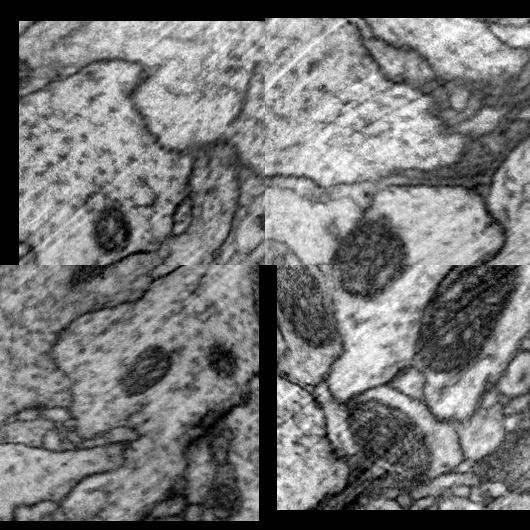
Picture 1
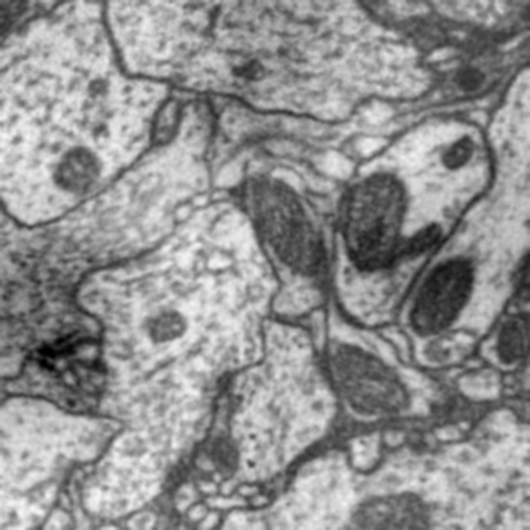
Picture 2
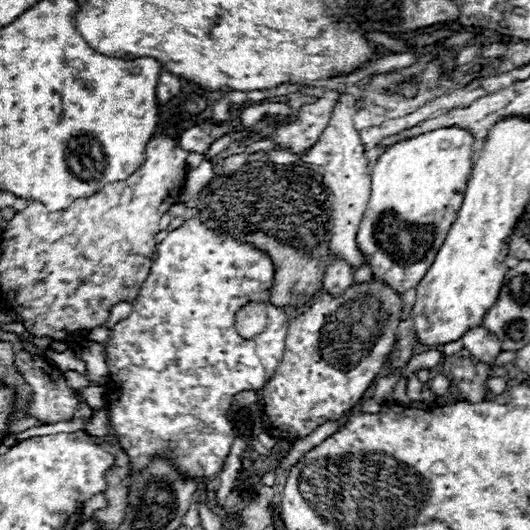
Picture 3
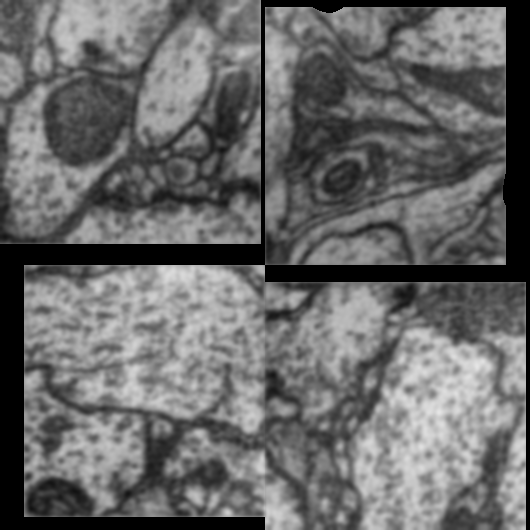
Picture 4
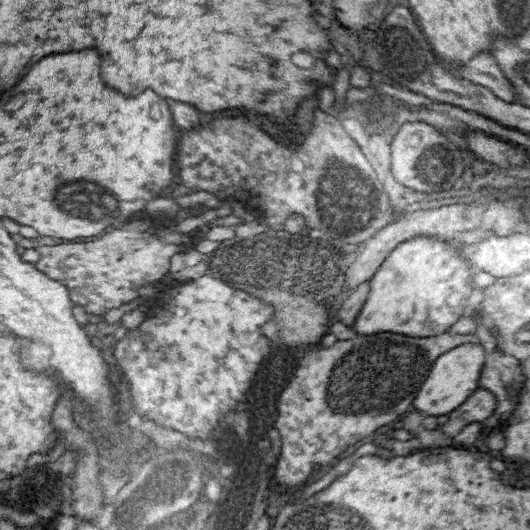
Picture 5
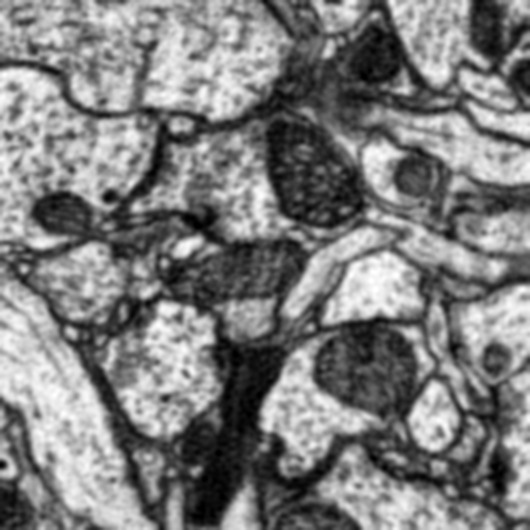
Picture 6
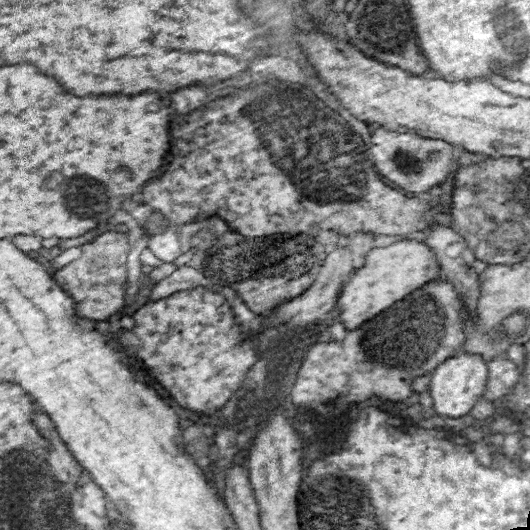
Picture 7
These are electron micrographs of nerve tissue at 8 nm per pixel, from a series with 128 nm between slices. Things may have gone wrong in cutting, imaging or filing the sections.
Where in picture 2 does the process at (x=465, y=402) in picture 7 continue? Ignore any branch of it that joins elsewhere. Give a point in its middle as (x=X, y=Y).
(x=478, y=268)

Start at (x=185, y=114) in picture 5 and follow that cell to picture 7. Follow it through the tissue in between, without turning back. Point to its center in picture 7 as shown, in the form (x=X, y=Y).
(x=187, y=100)

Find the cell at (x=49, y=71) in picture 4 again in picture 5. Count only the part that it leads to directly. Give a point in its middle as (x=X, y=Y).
(x=348, y=310)

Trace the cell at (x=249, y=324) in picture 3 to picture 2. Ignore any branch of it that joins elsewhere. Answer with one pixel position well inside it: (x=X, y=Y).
(x=289, y=402)

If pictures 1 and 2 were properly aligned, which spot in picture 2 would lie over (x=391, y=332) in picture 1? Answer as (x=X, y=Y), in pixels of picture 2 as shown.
(x=382, y=281)

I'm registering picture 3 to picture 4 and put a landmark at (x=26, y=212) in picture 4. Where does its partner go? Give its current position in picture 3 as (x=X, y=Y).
(x=295, y=410)

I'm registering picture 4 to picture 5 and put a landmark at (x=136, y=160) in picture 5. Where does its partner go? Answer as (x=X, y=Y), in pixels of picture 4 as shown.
(x=99, y=462)

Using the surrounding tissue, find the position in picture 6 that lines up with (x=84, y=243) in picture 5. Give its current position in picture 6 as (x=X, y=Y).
(x=67, y=256)

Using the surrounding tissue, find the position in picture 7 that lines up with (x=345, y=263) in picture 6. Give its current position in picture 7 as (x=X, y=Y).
(x=367, y=250)

